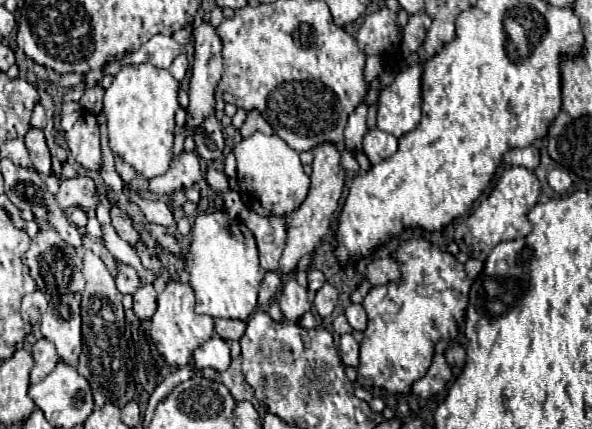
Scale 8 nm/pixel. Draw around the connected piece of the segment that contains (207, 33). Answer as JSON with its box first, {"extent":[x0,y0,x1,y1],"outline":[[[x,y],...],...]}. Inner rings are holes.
{"extent":[187,21,223,133],"outline":[[[203,21],[195,29],[195,61],[189,83],[189,107],[187,107],[187,129],[189,133],[215,113],[215,87],[223,73],[221,61],[221,39],[217,31]]]}

